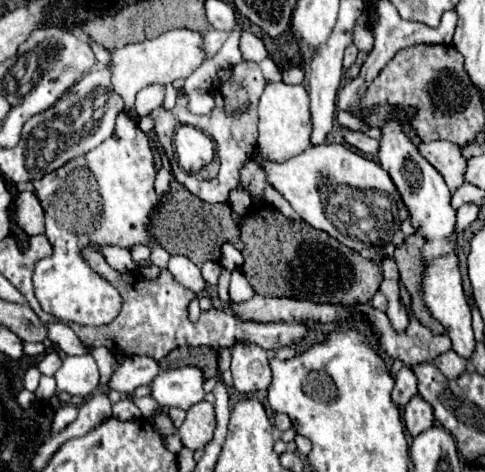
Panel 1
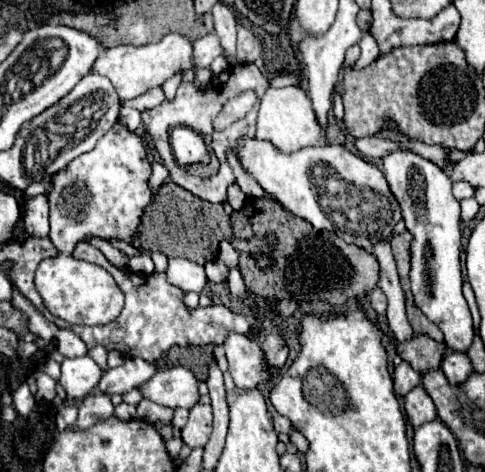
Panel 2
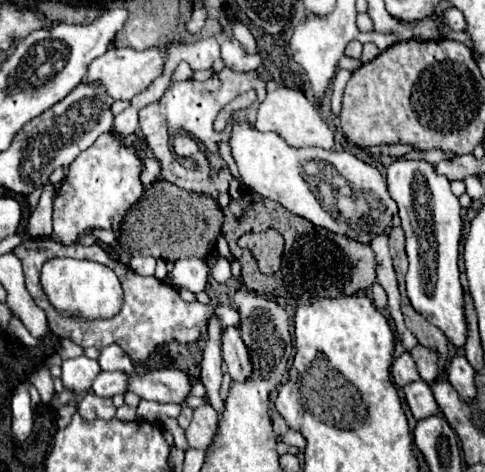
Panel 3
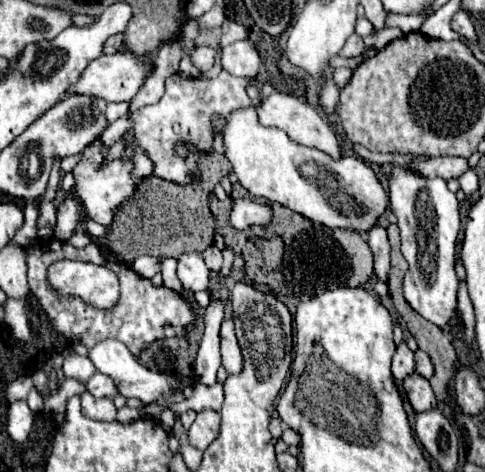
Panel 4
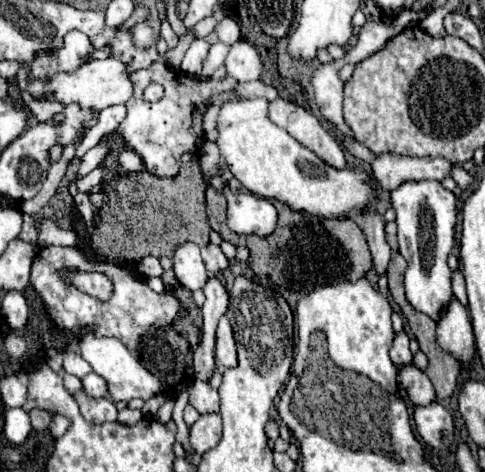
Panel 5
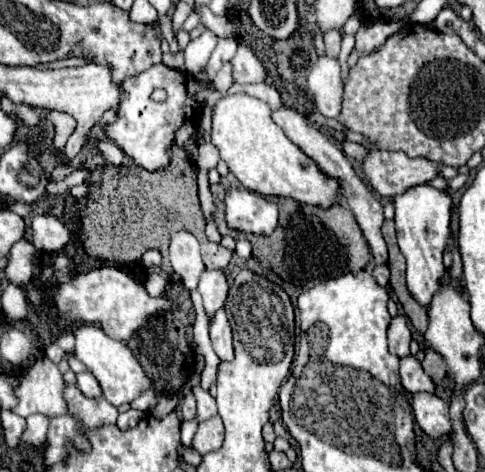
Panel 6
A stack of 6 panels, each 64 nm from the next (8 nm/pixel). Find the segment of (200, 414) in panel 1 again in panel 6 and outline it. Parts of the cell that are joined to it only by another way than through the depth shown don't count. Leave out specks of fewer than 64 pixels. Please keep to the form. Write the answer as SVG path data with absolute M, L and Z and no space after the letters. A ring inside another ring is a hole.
M212 416L210 420L204 420L198 426L198 432L194 434L192 448L198 450L200 454L208 454L212 450L218 450L224 442L224 426L220 416Z

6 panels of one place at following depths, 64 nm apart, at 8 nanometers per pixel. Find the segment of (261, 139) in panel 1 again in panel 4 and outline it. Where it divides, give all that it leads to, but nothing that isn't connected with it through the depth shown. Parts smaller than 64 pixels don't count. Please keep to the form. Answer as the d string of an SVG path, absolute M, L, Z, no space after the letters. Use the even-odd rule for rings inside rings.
M274 92L262 104L262 108L258 112L258 118L260 118L260 124L264 124L264 126L282 128L294 142L298 142L302 146L314 146L314 148L326 152L328 156L332 156L334 160L340 160L340 156L342 156L338 140L336 140L332 128L318 116L318 112L304 98L296 98L296 96L290 96L290 94Z

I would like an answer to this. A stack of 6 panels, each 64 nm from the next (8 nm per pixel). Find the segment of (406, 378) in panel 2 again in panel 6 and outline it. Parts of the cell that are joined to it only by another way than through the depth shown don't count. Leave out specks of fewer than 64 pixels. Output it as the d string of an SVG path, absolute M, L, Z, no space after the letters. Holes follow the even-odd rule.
M400 314L394 316L388 326L388 344L390 344L392 354L396 354L398 358L408 356L410 354L410 350L408 350L410 340L412 340L412 336L410 336L410 328L406 324L406 318Z

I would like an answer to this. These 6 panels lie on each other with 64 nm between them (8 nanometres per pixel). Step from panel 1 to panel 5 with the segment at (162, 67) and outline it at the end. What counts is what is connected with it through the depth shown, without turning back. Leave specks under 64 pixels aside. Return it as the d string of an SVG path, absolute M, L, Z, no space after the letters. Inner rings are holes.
M114 58L88 62L70 74L58 72L56 76L52 76L48 80L40 80L40 78L34 78L32 74L28 74L26 84L28 84L26 90L30 92L30 96L34 100L54 100L64 106L78 104L82 110L88 110L88 112L102 112L108 106L126 104L132 96L132 82L126 74L126 66Z

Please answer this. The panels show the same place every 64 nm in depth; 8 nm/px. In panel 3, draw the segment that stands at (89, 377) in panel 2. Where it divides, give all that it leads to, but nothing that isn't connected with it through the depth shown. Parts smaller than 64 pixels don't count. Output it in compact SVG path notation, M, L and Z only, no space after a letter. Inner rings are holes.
M76 356L76 358L68 358L62 362L62 382L74 394L88 392L98 372L100 372L98 362L86 356Z

